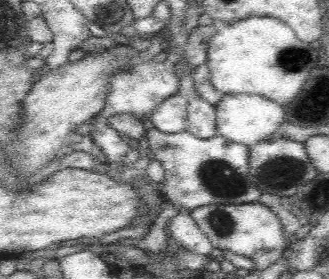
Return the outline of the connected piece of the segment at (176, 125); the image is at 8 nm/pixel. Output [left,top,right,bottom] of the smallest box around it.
[149,93,187,133]

